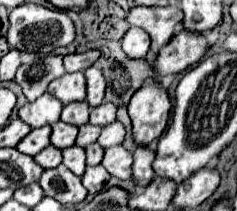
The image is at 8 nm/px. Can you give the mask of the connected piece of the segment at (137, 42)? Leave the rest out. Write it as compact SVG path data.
M130 28L122 38L122 48L130 58L144 58L150 50L150 38L140 28Z

